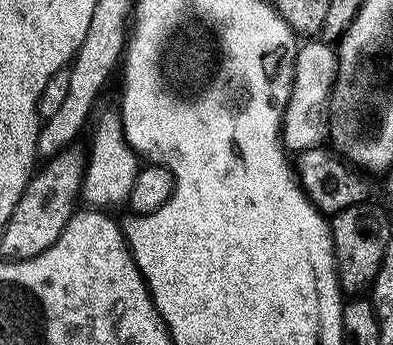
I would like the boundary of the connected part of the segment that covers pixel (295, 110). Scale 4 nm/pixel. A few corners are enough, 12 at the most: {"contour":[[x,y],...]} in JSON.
{"contour":[[321,39],[294,58],[282,141],[290,151],[328,137],[336,53]]}

